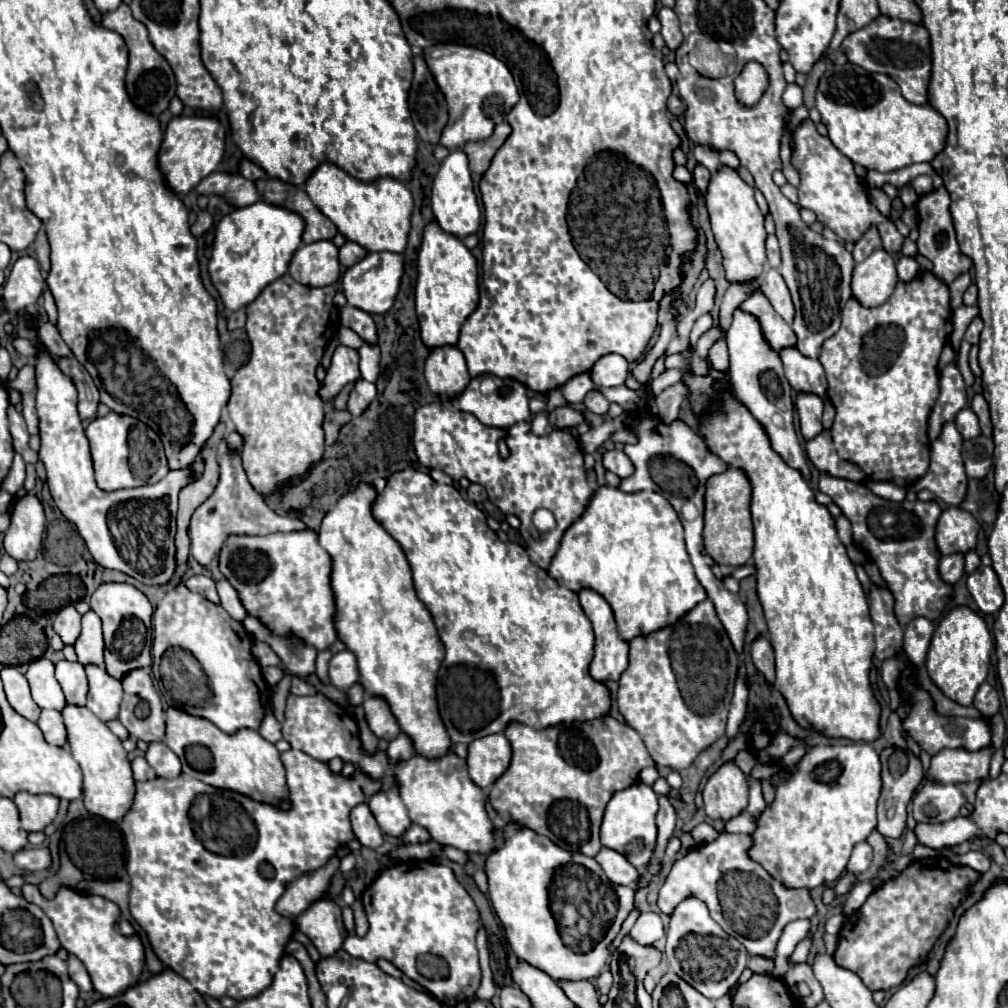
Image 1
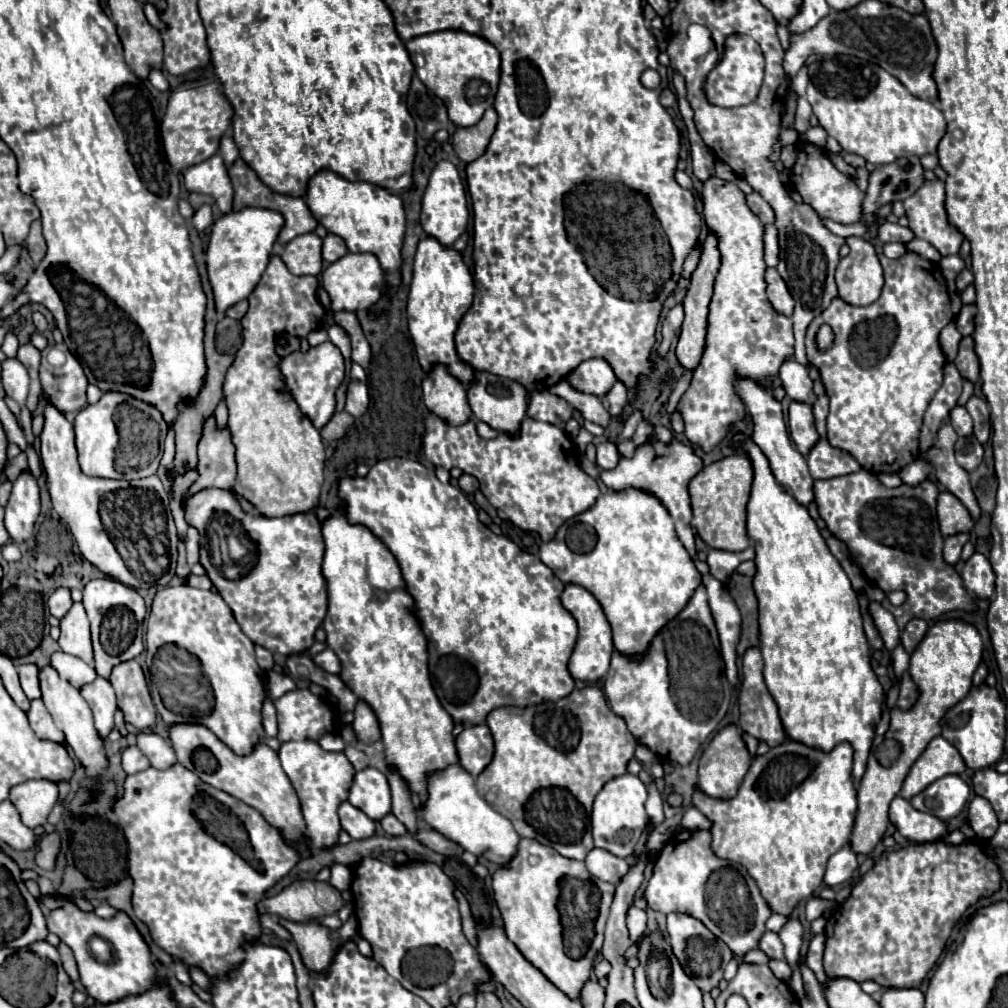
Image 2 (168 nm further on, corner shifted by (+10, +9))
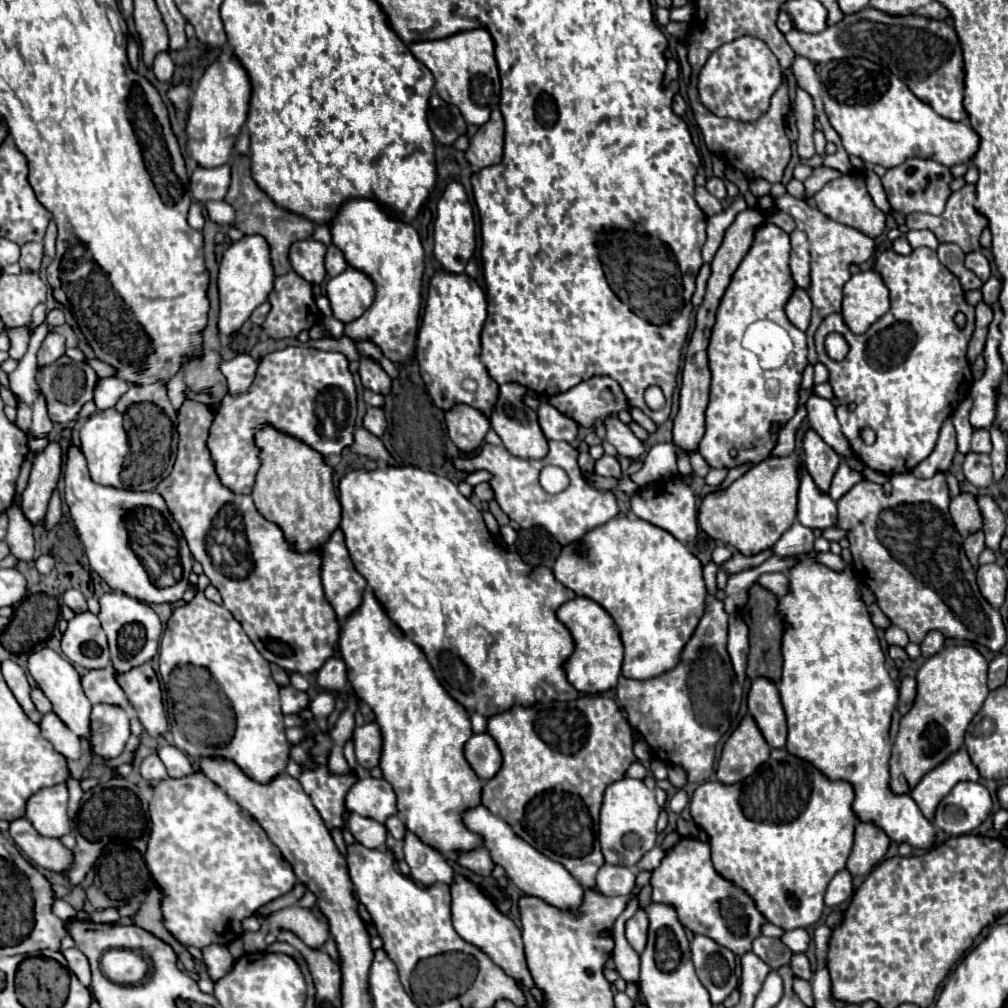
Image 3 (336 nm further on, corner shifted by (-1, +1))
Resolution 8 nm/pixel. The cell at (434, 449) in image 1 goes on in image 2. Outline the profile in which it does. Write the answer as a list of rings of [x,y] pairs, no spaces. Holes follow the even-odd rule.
[[[428,414],[424,418],[424,436],[422,436],[422,452],[424,458],[428,462],[432,462],[434,466],[442,466],[446,470],[452,470],[454,466],[460,468],[464,474],[474,476],[480,482],[480,490],[482,494],[488,498],[488,502],[498,508],[504,510],[506,516],[522,530],[528,532],[536,532],[540,534],[542,542],[550,542],[556,534],[556,530],[572,516],[588,510],[596,498],[600,496],[598,484],[592,476],[588,476],[578,462],[578,454],[574,448],[572,438],[546,422],[536,422],[532,418],[524,418],[520,424],[520,434],[518,436],[510,436],[508,432],[498,434],[492,440],[484,440],[478,436],[476,432],[476,424],[470,418],[468,422],[460,424],[460,426],[448,426],[448,422],[444,422],[444,418],[436,416],[436,414]]]

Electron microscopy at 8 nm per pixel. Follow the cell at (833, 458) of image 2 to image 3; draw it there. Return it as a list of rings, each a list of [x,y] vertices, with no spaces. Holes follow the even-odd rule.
[[[841,462],[837,474],[835,474],[833,482],[831,482],[829,496],[837,502],[843,494],[847,494],[847,490],[851,490],[851,486],[855,486],[855,484],[861,482],[861,480],[863,480],[863,476],[861,476],[857,470],[853,470],[853,468],[849,468],[845,462]]]

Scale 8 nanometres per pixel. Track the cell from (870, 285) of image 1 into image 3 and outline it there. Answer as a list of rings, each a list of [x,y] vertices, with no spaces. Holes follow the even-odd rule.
[[[875,270],[853,274],[843,286],[841,316],[853,334],[863,334],[889,310],[889,290]]]

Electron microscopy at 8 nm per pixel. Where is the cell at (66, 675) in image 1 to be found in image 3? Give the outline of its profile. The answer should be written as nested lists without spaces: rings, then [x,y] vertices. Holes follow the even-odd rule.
[[[103,668],[103,670],[89,670],[83,678],[83,690],[87,698],[93,704],[111,704],[111,706],[121,706],[125,710],[131,708],[131,702],[123,694],[121,686],[115,680],[113,668]]]

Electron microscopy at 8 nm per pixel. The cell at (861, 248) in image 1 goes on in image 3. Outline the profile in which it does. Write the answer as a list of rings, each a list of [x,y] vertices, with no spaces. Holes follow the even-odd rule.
[[[907,158],[907,162],[891,168],[885,172],[883,188],[887,192],[889,206],[897,210],[899,214],[907,216],[913,212],[929,212],[929,214],[943,214],[945,202],[951,196],[951,180],[953,174],[947,166],[935,162],[935,160],[923,160],[923,158]]]

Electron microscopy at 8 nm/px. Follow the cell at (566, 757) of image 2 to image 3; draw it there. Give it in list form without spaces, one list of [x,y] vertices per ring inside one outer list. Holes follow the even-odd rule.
[[[579,696],[573,702],[535,704],[529,708],[513,706],[493,714],[487,720],[487,732],[501,750],[503,766],[491,780],[485,782],[483,806],[491,814],[503,818],[513,828],[513,832],[535,850],[551,860],[561,862],[585,890],[593,890],[597,870],[605,864],[597,844],[603,792],[611,782],[621,780],[629,764],[637,760],[633,754],[631,726],[623,718],[615,700],[605,696]]]

